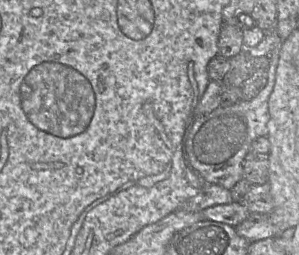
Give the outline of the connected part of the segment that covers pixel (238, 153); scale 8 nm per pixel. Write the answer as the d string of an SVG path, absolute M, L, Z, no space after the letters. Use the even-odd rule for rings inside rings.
M275 49L270 54L266 85L254 98L219 106L193 119L185 139L185 153L192 168L206 184L218 184L231 190L243 178L242 162L251 143L259 136L267 136L268 101L274 87L278 59L279 50Z

